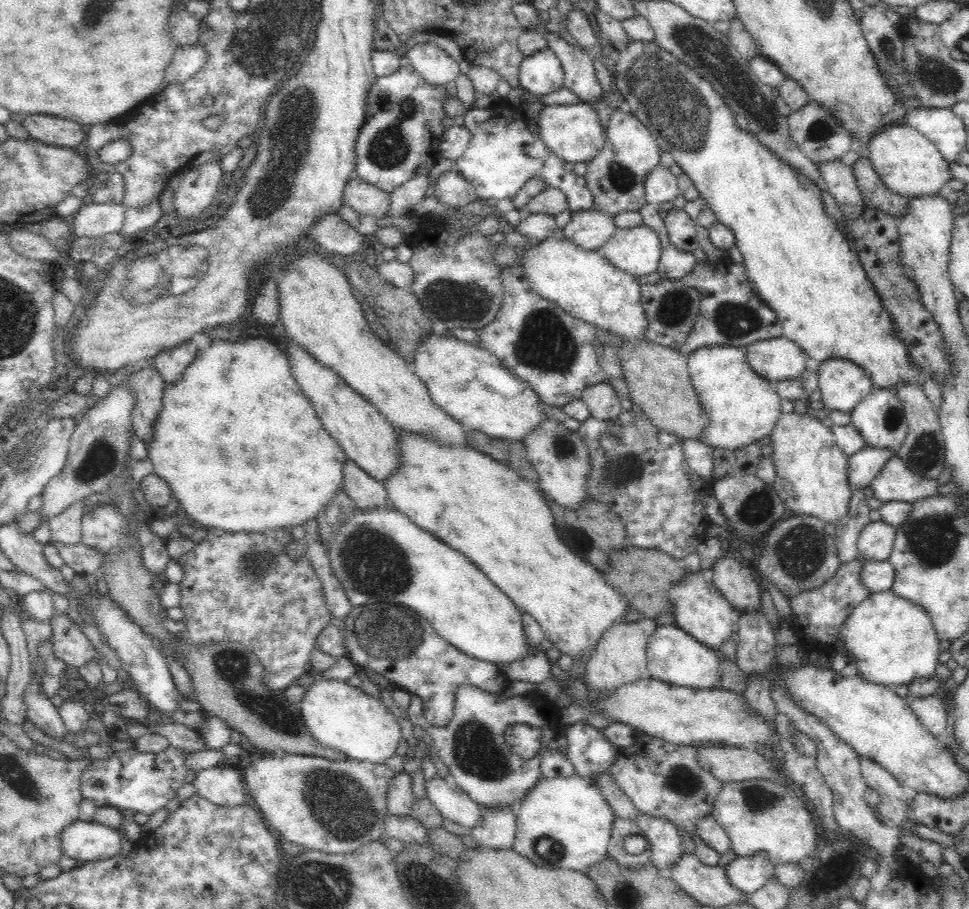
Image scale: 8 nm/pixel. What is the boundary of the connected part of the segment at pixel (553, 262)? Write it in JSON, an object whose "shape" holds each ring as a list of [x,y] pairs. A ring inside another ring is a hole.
{"shape":[[[550,238],[534,243],[532,248],[521,252],[522,258],[519,260],[519,266],[524,269],[528,282],[537,294],[546,300],[555,302],[568,314],[594,325],[596,329],[604,329],[604,331],[622,337],[623,341],[632,343],[646,341],[645,332],[648,321],[641,301],[641,284],[638,283],[634,275],[616,269],[616,266],[603,257],[600,251],[588,252],[574,245],[568,239]]]}

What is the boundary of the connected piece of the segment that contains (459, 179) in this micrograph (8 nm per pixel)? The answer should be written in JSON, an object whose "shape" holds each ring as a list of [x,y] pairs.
{"shape":[[[455,169],[441,174],[434,188],[438,201],[451,207],[463,207],[478,200],[474,186]]]}

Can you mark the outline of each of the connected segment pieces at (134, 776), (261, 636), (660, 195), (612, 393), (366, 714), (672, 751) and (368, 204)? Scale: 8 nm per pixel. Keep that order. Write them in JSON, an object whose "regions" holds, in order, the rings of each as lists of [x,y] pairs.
{"regions":[[[[169,747],[163,752],[115,752],[108,760],[93,760],[81,774],[81,791],[83,798],[89,798],[98,807],[116,807],[123,813],[141,812],[152,816],[157,810],[165,808],[178,793],[178,789],[186,783],[186,756],[185,751]]],[[[290,527],[271,530],[265,533],[228,532],[217,528],[207,529],[205,540],[195,544],[177,561],[184,569],[181,581],[179,608],[184,611],[183,621],[186,630],[180,637],[192,645],[206,645],[221,641],[235,641],[245,644],[264,668],[264,683],[272,690],[283,690],[294,685],[308,672],[312,650],[315,650],[318,634],[330,624],[325,594],[315,568],[305,556],[292,560],[284,548],[294,540]]],[[[658,166],[646,177],[645,194],[647,203],[659,205],[674,201],[679,196],[676,176],[668,168]]],[[[608,380],[587,386],[581,400],[590,409],[592,418],[603,421],[615,419],[623,411],[621,399]]],[[[316,675],[314,678],[316,684],[307,688],[300,702],[302,718],[313,738],[322,746],[372,764],[385,764],[396,754],[403,740],[400,723],[378,697],[373,698],[342,680],[318,680],[320,676]]],[[[638,732],[630,747],[618,750],[606,773],[614,779],[618,789],[628,796],[640,813],[674,823],[683,852],[694,853],[696,821],[711,815],[713,804],[723,787],[722,781],[700,766],[696,747],[671,744]]],[[[354,176],[344,190],[344,203],[362,216],[382,217],[391,204],[391,196]]]]}

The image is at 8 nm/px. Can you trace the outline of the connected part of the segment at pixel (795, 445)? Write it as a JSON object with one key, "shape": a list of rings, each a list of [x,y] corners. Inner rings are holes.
{"shape":[[[782,413],[775,429],[771,432],[773,458],[776,467],[776,478],[773,486],[784,501],[785,508],[792,510],[797,515],[814,516],[824,523],[836,526],[840,519],[848,514],[848,505],[853,493],[853,487],[848,482],[849,456],[836,444],[834,435],[830,430],[830,424],[820,421],[808,413]]]}

